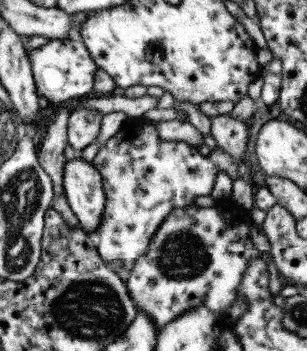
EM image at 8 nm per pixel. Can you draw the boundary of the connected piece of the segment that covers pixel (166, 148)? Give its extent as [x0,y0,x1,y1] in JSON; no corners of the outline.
[91,117,255,277]

